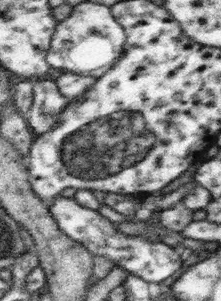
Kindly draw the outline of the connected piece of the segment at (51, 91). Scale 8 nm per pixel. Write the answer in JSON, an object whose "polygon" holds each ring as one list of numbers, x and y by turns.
{"polygon":[[45,77,34,83,35,103,32,110,25,115,32,130,40,136,46,132,52,132,60,124,60,118,68,110,71,100,63,93,58,81]]}

